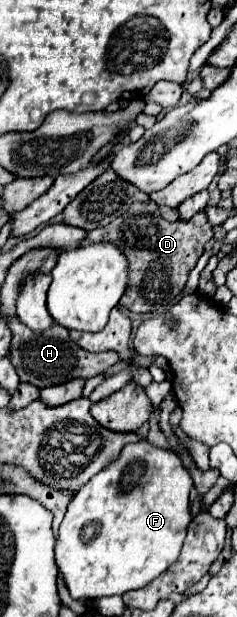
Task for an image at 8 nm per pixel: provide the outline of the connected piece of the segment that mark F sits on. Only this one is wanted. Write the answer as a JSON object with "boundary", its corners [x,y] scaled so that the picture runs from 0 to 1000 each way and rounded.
{"boundary":[[[578,713],[536,720],[502,742],[401,768],[291,814],[283,833],[249,853],[249,872],[232,882],[232,911],[266,927],[274,947],[308,969],[418,969],[527,963],[620,950],[679,934],[755,901],[789,865],[797,801],[814,791],[806,765],[772,755],[747,733],[671,726],[629,713]]]}

